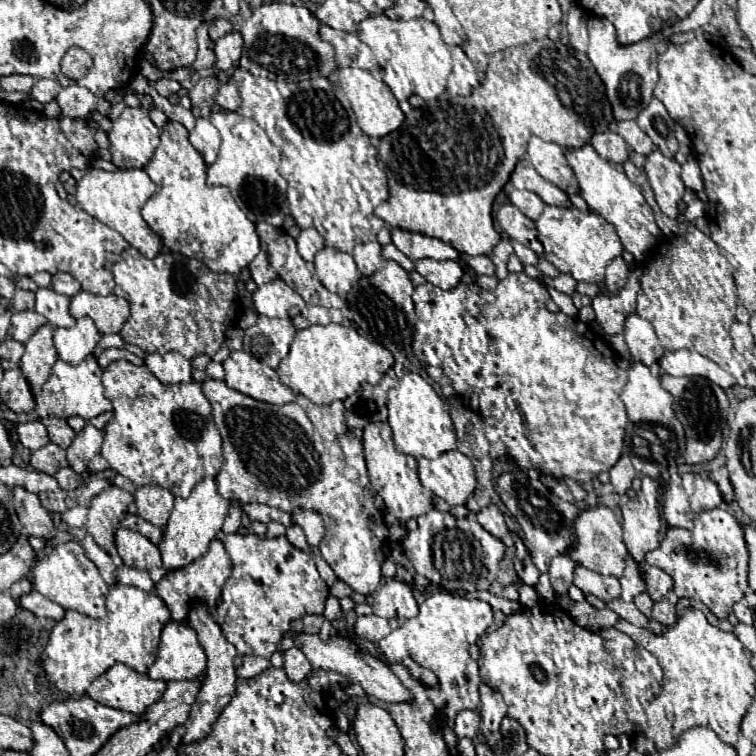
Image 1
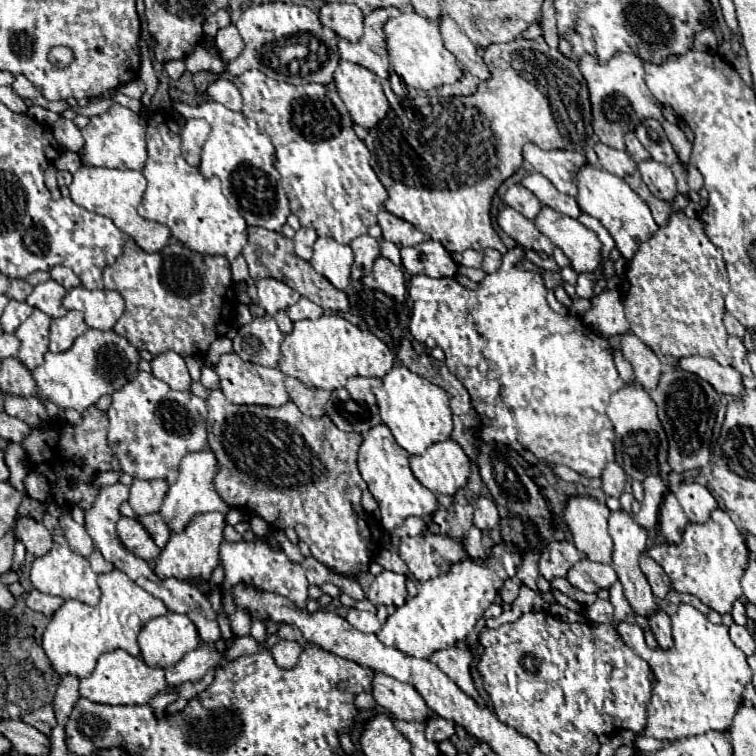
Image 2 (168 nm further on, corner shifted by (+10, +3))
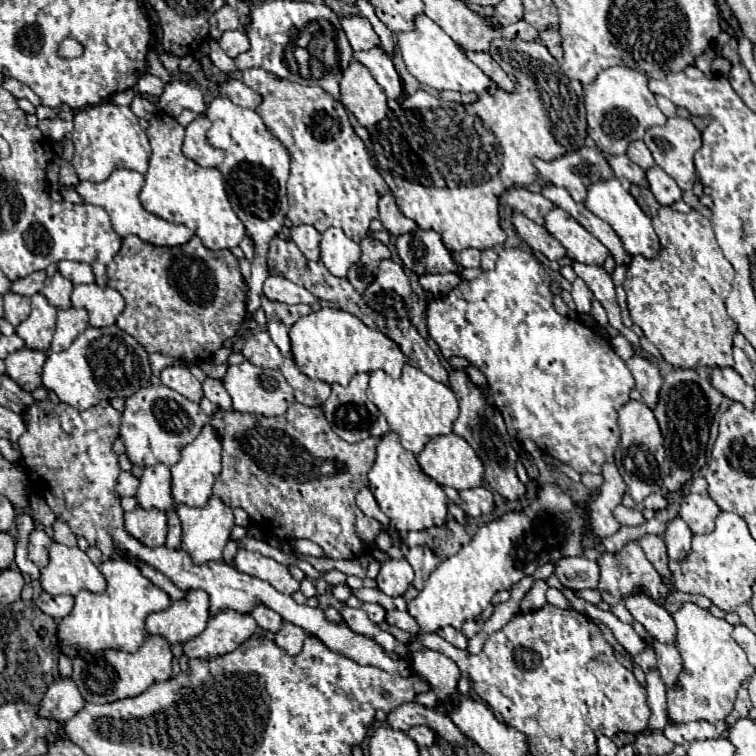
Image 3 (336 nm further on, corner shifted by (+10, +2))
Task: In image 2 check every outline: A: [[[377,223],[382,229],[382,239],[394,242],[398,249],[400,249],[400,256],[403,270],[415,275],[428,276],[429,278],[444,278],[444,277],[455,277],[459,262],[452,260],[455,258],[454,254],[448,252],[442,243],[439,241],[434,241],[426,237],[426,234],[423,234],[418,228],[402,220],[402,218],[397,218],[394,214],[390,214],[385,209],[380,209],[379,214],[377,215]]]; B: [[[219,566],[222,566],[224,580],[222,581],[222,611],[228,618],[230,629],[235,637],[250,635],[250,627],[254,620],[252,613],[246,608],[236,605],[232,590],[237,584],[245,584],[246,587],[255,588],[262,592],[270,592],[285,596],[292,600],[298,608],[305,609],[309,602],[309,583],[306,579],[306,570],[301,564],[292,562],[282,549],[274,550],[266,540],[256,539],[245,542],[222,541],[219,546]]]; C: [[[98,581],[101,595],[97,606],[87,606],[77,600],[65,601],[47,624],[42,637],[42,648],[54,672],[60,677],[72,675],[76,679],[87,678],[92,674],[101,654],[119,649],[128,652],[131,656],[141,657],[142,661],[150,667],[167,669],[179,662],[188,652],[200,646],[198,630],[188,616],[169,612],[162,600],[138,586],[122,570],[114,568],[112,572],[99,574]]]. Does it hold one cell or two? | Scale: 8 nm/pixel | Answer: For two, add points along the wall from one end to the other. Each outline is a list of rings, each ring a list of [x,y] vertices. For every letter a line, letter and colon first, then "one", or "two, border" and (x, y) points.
A: two, border (428, 238), (418, 244), (400, 249)
B: one
C: two, border (168, 612), (150, 619), (137, 634), (136, 641), (139, 656)

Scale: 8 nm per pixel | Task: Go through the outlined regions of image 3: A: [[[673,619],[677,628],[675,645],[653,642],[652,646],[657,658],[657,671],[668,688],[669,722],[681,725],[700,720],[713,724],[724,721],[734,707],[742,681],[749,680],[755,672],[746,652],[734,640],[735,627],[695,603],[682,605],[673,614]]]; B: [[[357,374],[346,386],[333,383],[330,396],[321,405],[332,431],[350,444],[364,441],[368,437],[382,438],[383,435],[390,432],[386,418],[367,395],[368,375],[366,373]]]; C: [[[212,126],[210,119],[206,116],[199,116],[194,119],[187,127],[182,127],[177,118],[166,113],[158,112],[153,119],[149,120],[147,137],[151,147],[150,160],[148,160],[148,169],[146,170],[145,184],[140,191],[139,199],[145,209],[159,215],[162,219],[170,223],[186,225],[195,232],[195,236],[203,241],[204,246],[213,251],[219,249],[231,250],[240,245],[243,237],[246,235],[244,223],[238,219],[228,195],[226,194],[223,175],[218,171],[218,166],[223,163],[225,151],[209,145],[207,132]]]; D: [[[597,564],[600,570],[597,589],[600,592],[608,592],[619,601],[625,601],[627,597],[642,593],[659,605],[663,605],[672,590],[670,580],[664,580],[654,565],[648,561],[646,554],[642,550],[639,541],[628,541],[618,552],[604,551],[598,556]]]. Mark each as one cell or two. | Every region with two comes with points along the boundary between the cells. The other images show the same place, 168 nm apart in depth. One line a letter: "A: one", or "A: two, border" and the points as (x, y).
A: two, border (675, 645), (682, 659), (682, 668), (678, 675), (678, 682), (668, 689)
B: one
C: two, border (185, 127), (181, 152), (202, 166), (214, 166), (216, 168)
D: one

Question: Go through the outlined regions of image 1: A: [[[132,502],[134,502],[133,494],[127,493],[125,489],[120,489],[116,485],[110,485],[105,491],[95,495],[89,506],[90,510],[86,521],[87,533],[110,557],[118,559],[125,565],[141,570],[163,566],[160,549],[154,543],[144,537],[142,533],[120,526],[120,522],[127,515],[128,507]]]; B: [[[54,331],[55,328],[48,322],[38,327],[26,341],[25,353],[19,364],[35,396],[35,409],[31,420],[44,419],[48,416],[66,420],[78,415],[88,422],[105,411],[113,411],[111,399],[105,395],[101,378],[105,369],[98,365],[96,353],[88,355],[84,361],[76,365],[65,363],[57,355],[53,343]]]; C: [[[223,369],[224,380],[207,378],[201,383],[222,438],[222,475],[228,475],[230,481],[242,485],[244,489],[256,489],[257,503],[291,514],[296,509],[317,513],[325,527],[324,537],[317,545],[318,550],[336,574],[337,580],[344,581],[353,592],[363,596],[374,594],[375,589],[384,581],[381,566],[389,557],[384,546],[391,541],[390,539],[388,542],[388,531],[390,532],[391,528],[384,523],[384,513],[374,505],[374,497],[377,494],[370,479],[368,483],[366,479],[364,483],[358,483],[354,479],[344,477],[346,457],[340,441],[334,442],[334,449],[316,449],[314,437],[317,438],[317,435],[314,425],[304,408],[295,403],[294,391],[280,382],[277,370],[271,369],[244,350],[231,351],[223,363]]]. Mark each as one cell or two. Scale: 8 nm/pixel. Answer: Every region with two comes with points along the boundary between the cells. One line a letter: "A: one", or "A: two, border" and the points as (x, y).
A: two, border (121, 526), (114, 534), (114, 544), (118, 558)
B: two, border (59, 358), (51, 367), (50, 374), (39, 391), (34, 395)
C: two, border (222, 380), (231, 388), (256, 400), (271, 404), (294, 402)

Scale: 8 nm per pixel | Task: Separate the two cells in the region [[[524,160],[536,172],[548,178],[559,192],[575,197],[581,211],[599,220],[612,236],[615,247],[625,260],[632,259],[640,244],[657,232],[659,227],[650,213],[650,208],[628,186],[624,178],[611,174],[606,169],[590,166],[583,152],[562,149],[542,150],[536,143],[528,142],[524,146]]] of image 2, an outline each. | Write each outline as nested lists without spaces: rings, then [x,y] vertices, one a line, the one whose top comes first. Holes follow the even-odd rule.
[[[528,142],[524,146],[524,160],[548,178],[559,192],[573,197],[577,195],[576,171],[587,163],[583,152],[542,150],[536,143]]]
[[[589,163],[576,171],[576,180],[578,191],[575,200],[579,209],[601,222],[612,236],[621,257],[627,261],[632,259],[640,244],[649,240],[659,228],[646,202],[628,186],[624,178]]]

